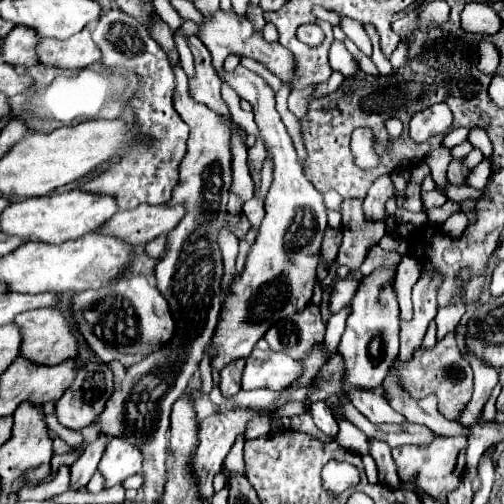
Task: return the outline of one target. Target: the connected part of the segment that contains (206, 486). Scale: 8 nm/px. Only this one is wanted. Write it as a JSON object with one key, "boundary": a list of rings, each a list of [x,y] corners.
{"boundary":[[[229,410],[229,412],[221,412],[221,414],[213,414],[209,416],[207,420],[201,422],[199,426],[199,446],[193,454],[193,474],[195,474],[195,480],[197,480],[197,488],[199,488],[199,494],[203,494],[203,498],[211,498],[215,494],[211,482],[213,482],[213,476],[221,470],[221,464],[225,460],[225,456],[229,454],[235,438],[245,430],[245,424],[251,420],[251,416],[255,412],[261,412],[261,414],[269,414],[271,410]]]}

